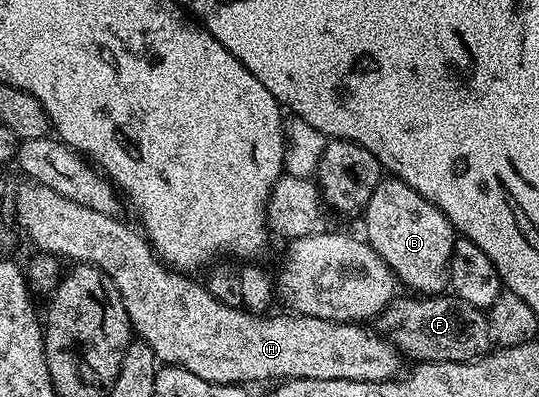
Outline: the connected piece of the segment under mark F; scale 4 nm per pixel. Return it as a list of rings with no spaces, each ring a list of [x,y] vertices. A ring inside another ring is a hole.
[[[399,295],[376,318],[377,332],[397,347],[403,358],[427,361],[476,361],[492,349],[490,318],[483,310],[453,295]]]

